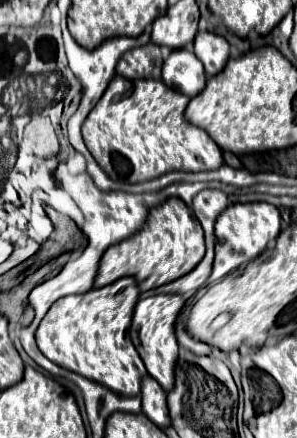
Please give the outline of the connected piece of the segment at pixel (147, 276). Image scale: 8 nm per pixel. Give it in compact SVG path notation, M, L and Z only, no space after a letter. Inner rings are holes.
M172 197L150 211L148 221L138 233L112 245L102 255L94 287L110 285L126 275L136 279L140 291L150 291L190 273L200 263L200 257L204 257L204 231L192 217L186 203L178 197Z

